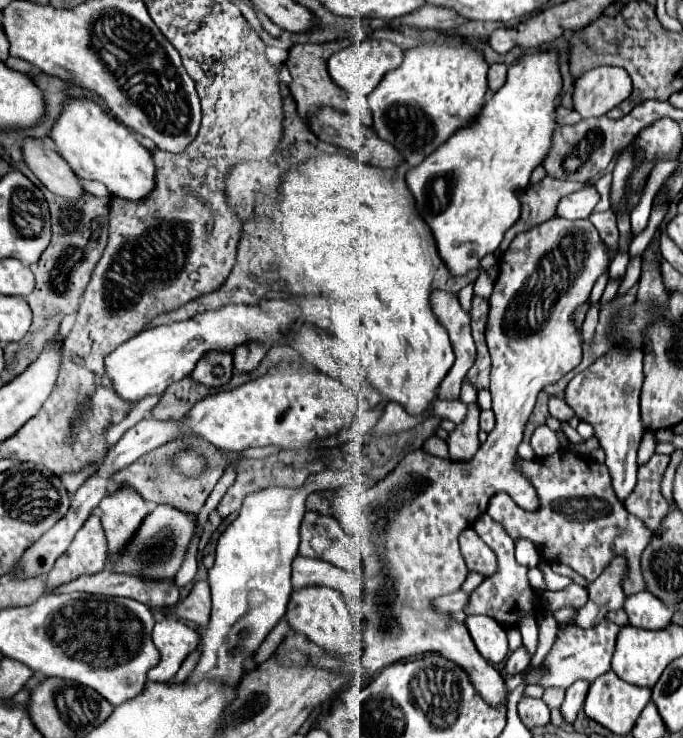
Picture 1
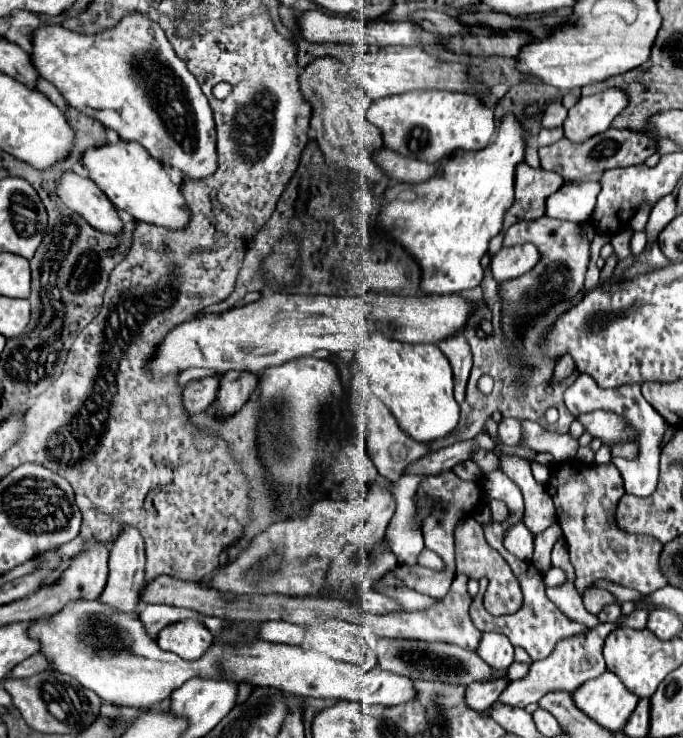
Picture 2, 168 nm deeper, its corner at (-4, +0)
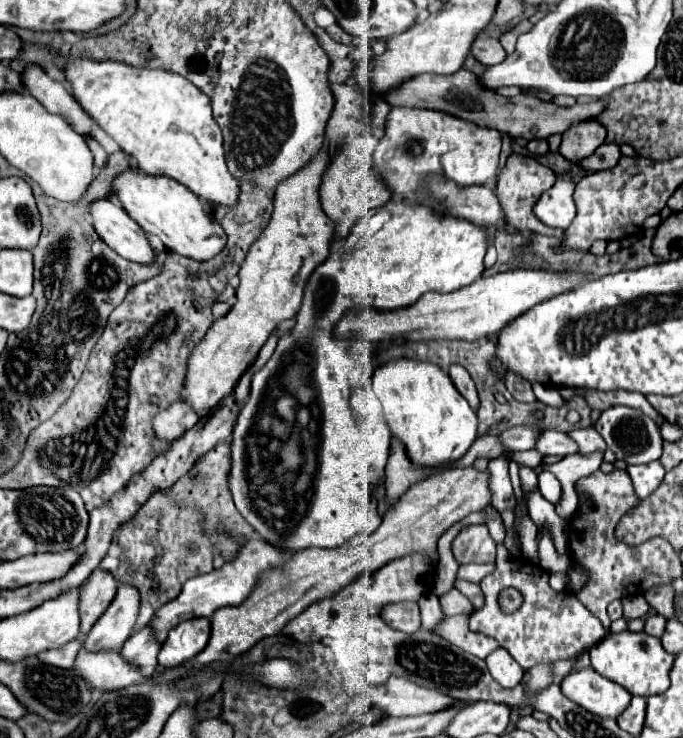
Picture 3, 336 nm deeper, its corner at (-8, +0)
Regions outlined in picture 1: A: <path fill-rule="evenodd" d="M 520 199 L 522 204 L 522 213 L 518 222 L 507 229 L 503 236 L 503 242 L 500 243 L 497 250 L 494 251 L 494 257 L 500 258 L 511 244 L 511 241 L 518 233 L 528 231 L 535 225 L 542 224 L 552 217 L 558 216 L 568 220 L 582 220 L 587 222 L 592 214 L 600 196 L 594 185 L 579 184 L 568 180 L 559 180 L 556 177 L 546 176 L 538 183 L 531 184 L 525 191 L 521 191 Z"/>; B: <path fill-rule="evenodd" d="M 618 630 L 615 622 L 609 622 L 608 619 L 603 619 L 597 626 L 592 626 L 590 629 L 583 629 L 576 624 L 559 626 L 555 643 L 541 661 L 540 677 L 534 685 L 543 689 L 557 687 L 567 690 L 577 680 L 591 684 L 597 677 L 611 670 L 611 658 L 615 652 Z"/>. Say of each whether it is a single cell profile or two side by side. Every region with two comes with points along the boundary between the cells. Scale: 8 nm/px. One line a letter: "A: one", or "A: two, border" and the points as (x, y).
A: two, border (587, 185), (566, 194), (556, 204), (556, 215)
B: one

